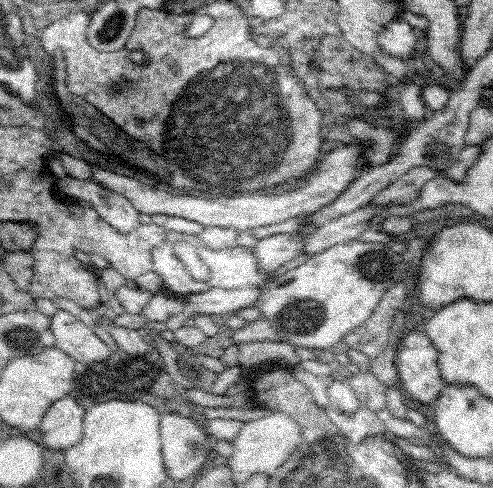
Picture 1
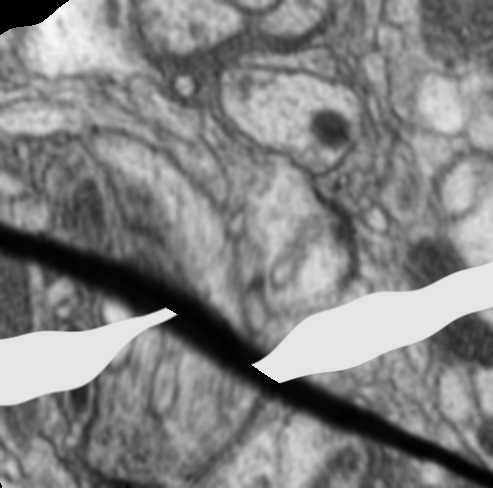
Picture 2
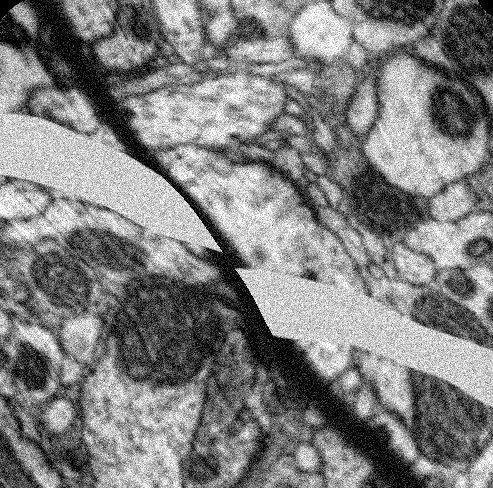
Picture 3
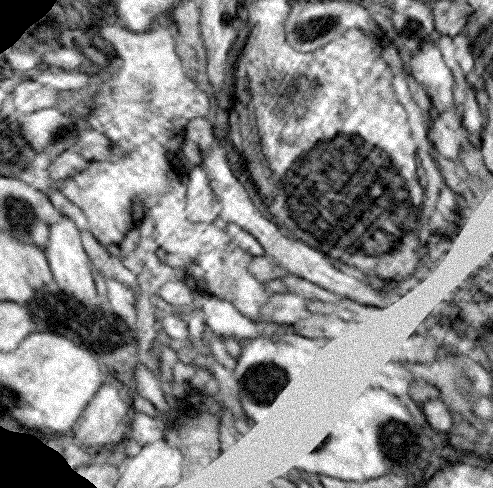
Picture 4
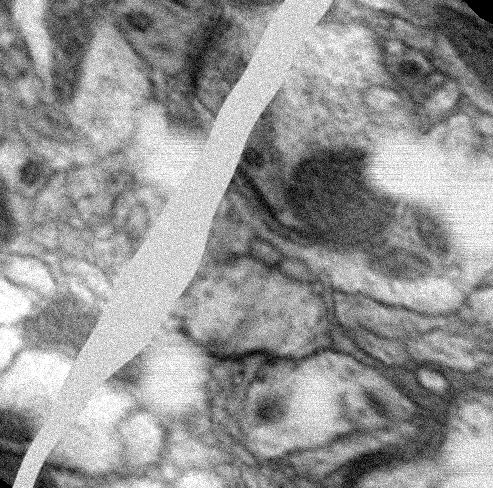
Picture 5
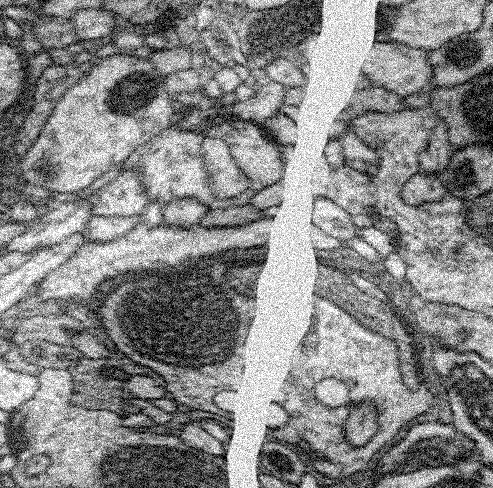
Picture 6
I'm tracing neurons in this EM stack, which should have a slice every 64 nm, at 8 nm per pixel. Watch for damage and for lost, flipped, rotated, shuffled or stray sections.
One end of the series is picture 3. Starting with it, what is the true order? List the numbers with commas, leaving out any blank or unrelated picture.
3, 5, 2, 6, 1, 4

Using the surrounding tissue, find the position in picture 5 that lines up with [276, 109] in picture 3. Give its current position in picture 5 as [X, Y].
[235, 414]

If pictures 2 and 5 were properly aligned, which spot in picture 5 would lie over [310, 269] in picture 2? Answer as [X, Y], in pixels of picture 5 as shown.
[226, 303]

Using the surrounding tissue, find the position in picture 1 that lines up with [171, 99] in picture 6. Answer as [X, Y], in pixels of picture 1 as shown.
[259, 313]

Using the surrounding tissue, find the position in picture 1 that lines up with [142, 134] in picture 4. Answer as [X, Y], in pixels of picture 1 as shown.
[20, 197]

